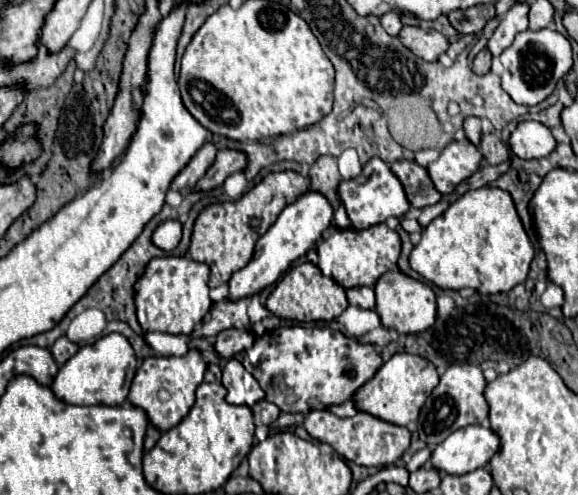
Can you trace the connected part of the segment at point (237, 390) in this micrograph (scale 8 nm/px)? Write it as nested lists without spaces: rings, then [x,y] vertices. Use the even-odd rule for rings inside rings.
[[[230,358],[222,368],[222,386],[228,392],[226,394],[228,404],[254,406],[258,400],[264,398],[264,390],[260,390],[256,378],[252,378],[252,374],[246,372],[244,366],[234,358]]]

